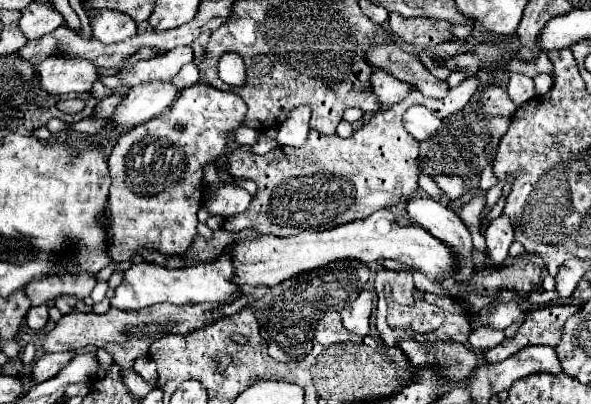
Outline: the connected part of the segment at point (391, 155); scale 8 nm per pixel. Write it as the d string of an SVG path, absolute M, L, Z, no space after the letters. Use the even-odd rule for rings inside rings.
M539 54L539 58L531 62L511 60L507 62L507 66L501 68L483 68L479 70L477 78L465 78L459 86L449 88L445 98L427 98L413 88L401 102L393 104L387 110L375 112L363 128L359 128L357 132L353 132L353 136L345 140L337 134L323 136L311 130L307 142L301 148L277 146L265 156L235 148L227 156L229 174L251 178L253 182L257 182L259 190L253 196L249 210L225 218L223 228L229 232L253 228L259 234L295 236L305 230L329 230L339 224L363 220L377 210L393 208L401 202L407 202L409 196L419 188L419 144L403 128L403 112L411 104L423 104L431 108L435 116L447 118L461 110L479 88L493 84L499 72L525 74L533 78L541 72L551 74L551 62L547 54ZM327 202L333 202L333 206L327 206Z

